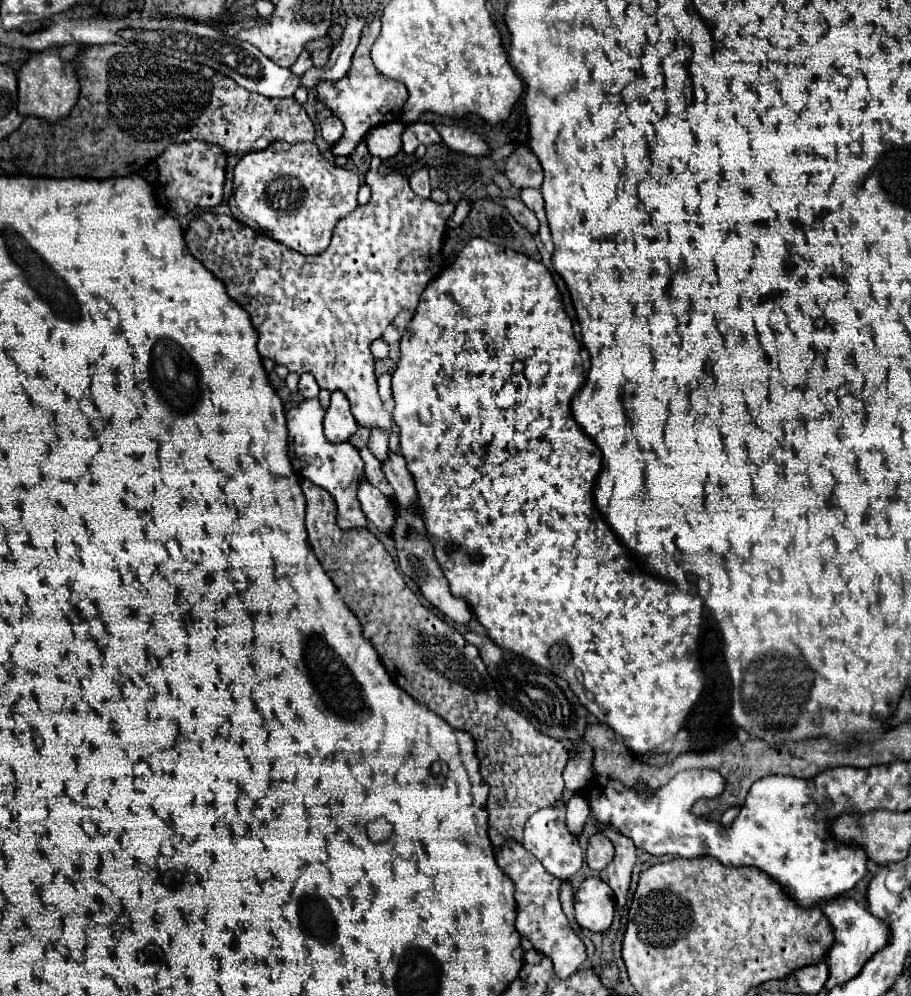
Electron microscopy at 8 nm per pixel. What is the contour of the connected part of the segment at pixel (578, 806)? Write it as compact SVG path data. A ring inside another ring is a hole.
M575 795L567 801L567 829L571 831L571 835L579 837L583 833L583 827L585 827L585 821L589 819L589 805L585 803L585 797L583 795Z

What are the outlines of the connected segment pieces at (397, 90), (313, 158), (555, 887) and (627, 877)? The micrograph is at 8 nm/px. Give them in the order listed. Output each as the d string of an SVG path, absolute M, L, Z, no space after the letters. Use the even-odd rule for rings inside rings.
M376 19L369 23L361 35L361 41L353 53L353 63L351 69L347 71L347 75L339 81L319 81L317 83L317 95L319 101L343 123L343 135L341 139L331 147L331 153L335 157L349 157L357 145L365 139L365 135L383 123L389 121L397 121L401 119L401 109L407 101L407 87L383 73L377 71L377 67L371 61L371 45L375 43L381 30L381 22ZM387 113L391 113L391 117L387 117Z
M275 141L267 149L253 151L245 155L235 165L235 179L233 179L233 195L229 199L229 207L241 223L253 227L269 235L271 239L283 243L289 249L295 249L301 255L319 255L329 247L333 229L337 221L347 217L357 209L357 191L359 191L359 177L357 173L337 167L329 163L317 149L315 143L285 143Z
M511 839L501 847L497 853L497 865L511 877L515 885L515 901L517 901L517 931L521 937L529 939L533 947L551 959L553 971L559 979L567 979L573 975L587 959L585 945L573 931L569 919L565 917L561 903L559 903L559 885L561 879L553 877L545 871L545 867L537 861L535 855L523 849L523 845L513 843Z
M601 831L601 833L607 835L615 845L615 857L606 868L607 882L615 893L617 909L621 915L627 905L627 891L629 891L629 883L631 883L631 869L637 859L637 847L633 841L629 841L625 835L621 835L617 831Z

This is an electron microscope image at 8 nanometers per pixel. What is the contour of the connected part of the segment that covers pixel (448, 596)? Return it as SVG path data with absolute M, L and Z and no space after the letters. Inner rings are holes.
M401 509L401 511L397 511L395 519L397 521L395 521L395 529L393 529L391 537L393 537L395 547L397 547L401 571L419 585L423 597L435 609L439 609L447 619L451 619L451 621L455 621L459 625L467 625L473 619L473 611L469 609L469 603L465 599L455 597L449 591L449 583L447 583L447 579L445 579L445 575L443 575L435 555L433 555L433 545L427 539L427 529L425 529L425 523L423 523L421 515L417 515L417 509Z

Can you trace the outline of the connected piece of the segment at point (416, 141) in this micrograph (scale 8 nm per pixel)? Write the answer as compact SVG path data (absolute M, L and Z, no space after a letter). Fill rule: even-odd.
M409 123L403 131L403 151L407 155L415 153L419 145L441 144L442 138L429 123Z

